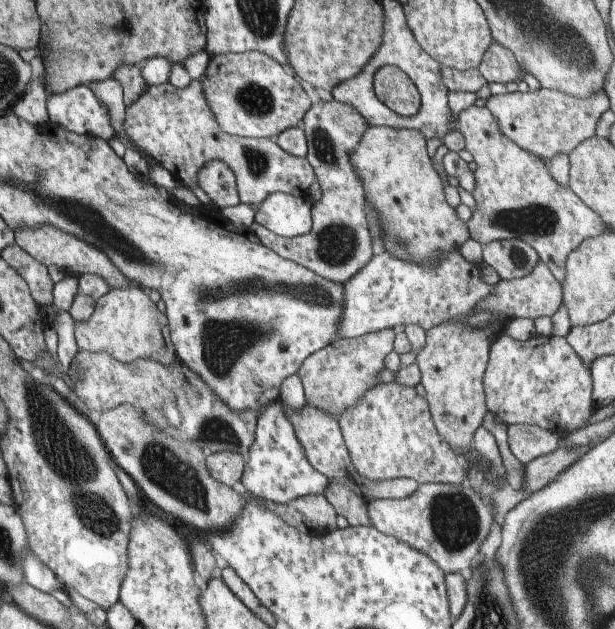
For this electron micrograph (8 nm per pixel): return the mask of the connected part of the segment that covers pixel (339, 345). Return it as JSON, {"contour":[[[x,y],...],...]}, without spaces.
{"contour":[[[386,329],[359,337],[337,339],[307,356],[296,372],[305,403],[337,417],[346,408],[352,408],[370,388],[380,384],[376,382],[376,376],[383,369],[384,356],[392,350],[395,330]]]}

